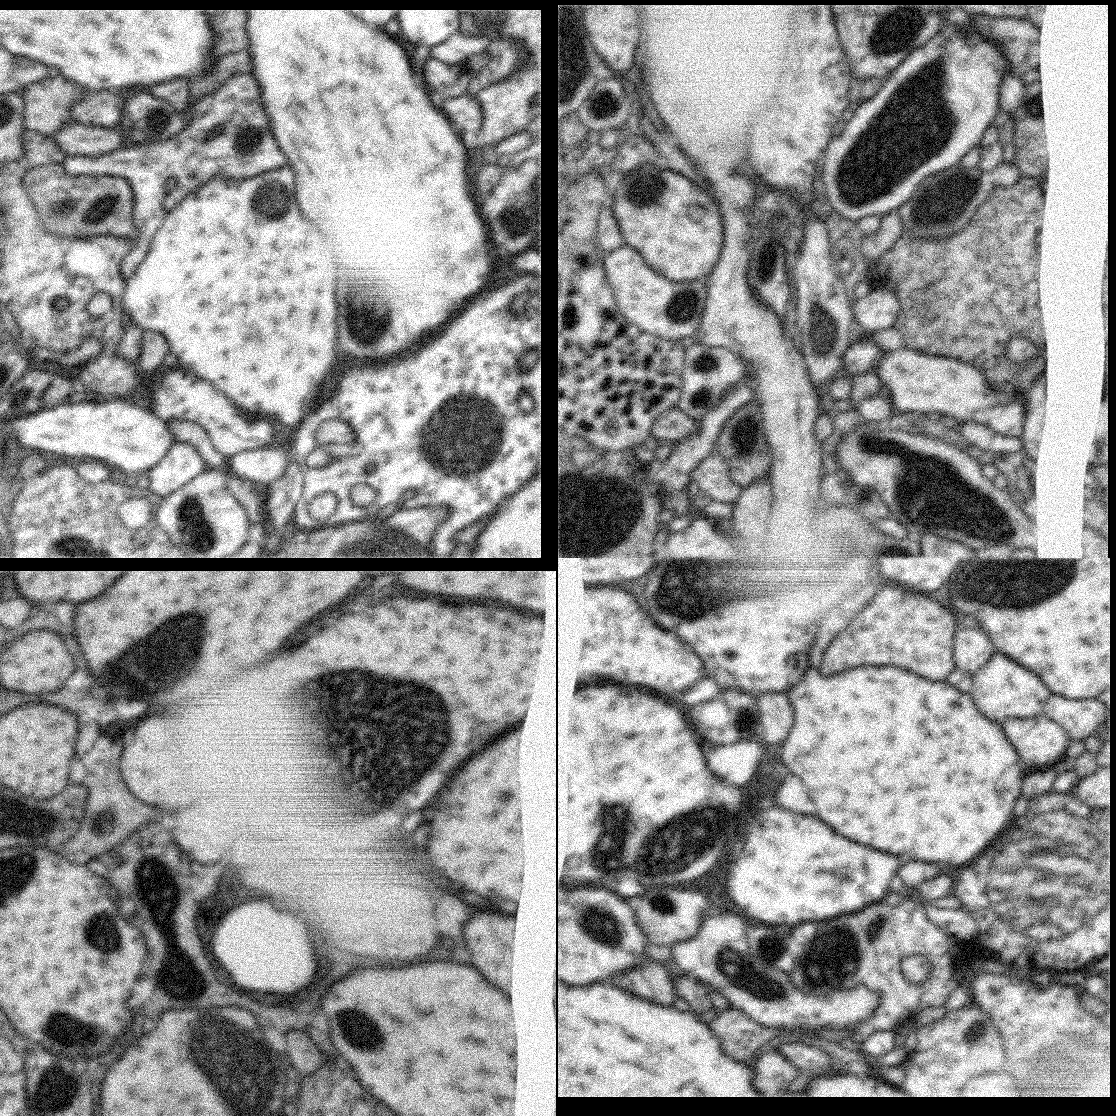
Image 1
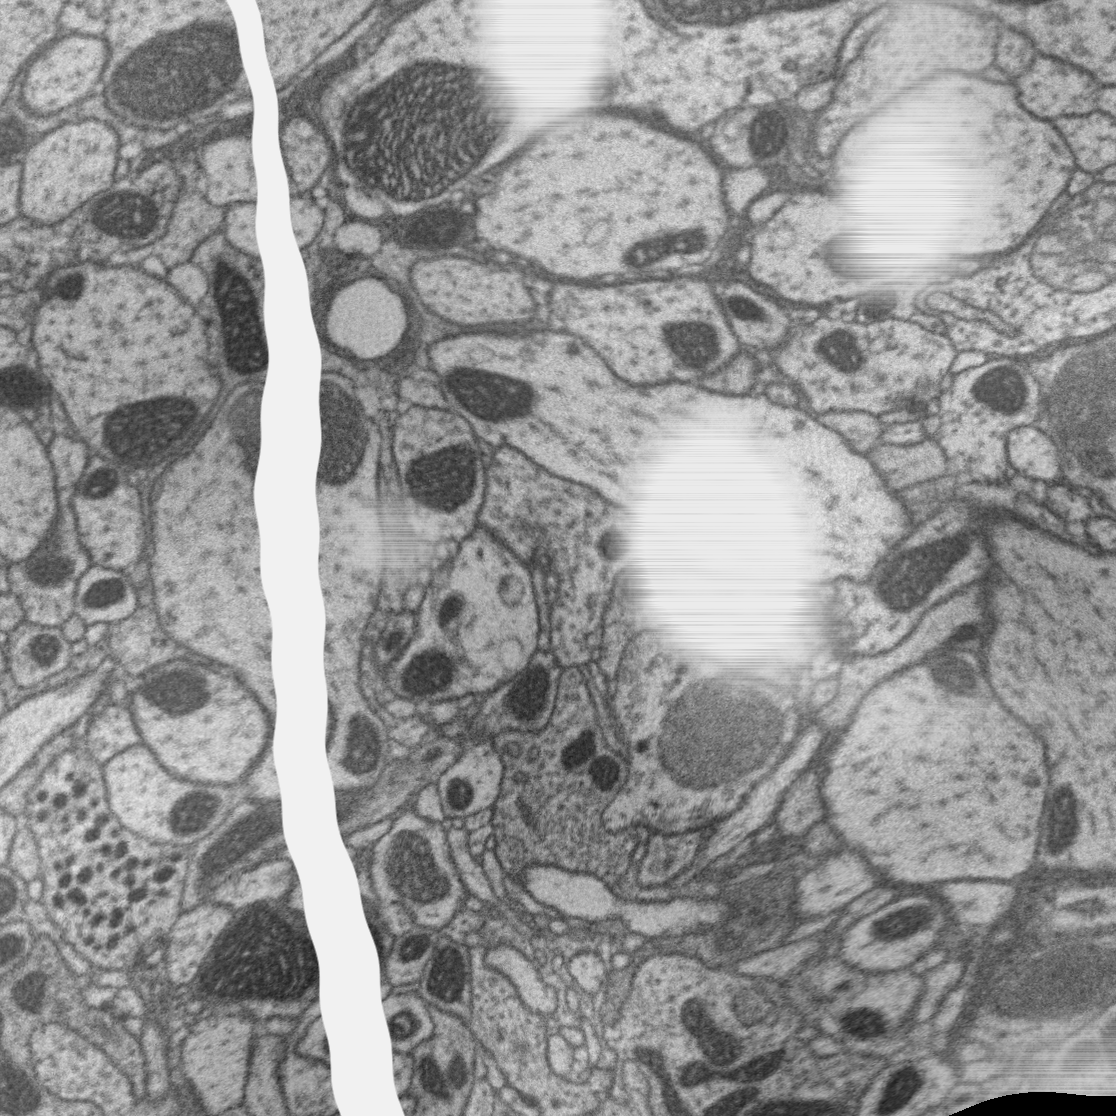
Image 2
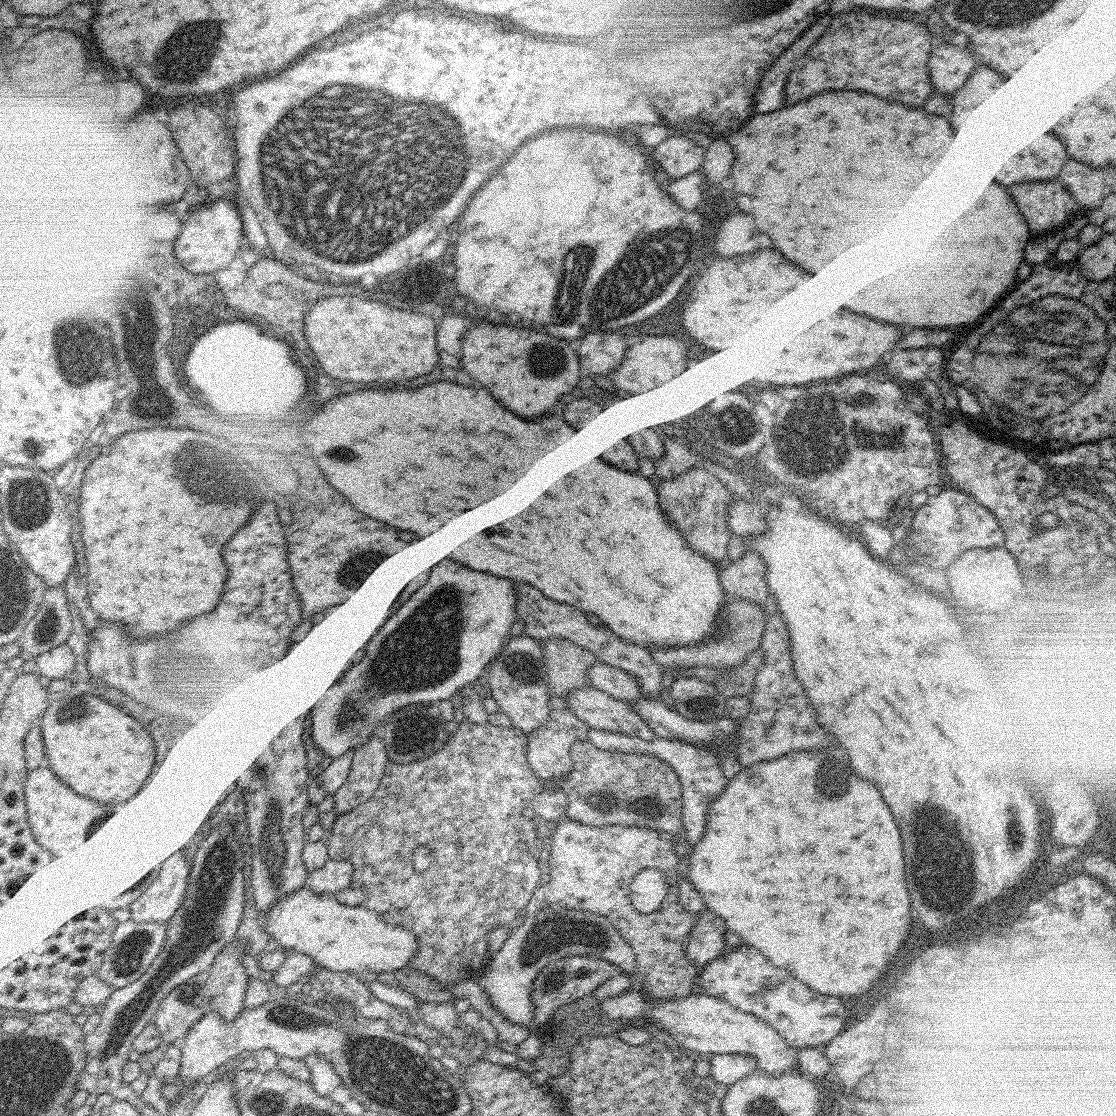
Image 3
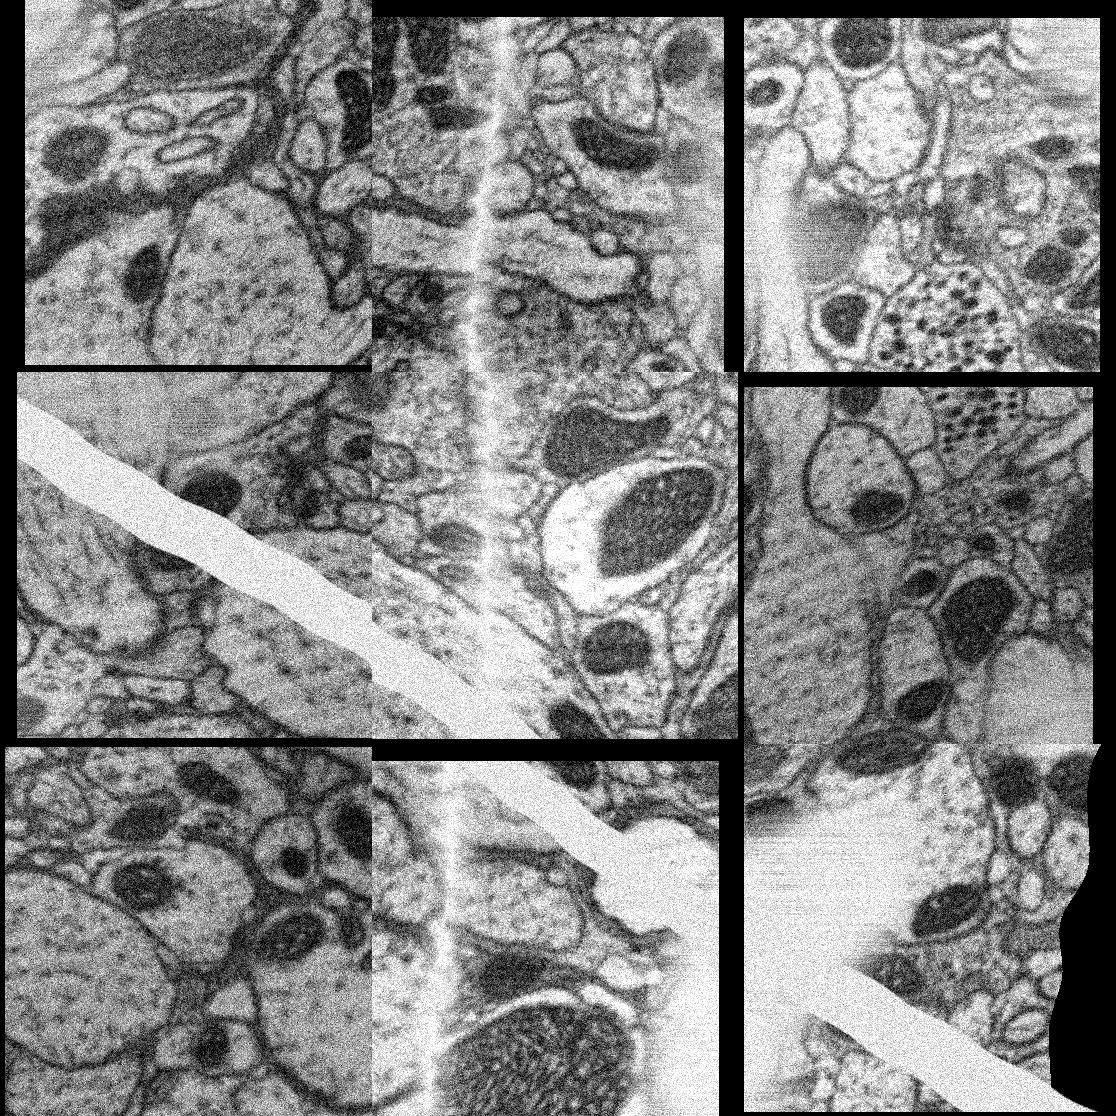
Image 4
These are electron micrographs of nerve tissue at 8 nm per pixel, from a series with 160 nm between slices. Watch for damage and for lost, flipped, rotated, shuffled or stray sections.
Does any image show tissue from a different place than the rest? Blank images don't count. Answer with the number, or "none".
none

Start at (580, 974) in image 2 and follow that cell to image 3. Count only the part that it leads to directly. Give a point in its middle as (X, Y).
(557, 931)

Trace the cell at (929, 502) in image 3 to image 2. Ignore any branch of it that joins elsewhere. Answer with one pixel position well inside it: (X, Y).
(985, 402)

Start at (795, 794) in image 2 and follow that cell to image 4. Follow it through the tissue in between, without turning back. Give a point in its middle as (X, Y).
(348, 289)

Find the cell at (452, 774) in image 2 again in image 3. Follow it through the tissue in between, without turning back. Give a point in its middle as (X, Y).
(333, 876)

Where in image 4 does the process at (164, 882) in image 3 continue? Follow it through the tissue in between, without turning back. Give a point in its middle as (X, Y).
(778, 697)

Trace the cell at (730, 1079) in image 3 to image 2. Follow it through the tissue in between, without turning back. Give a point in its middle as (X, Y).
(832, 887)

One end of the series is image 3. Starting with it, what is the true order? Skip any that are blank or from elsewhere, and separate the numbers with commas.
3, 1, 4, 2

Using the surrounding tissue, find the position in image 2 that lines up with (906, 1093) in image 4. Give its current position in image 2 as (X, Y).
(41, 153)

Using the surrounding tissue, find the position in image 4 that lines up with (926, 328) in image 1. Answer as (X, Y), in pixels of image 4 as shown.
(613, 352)

